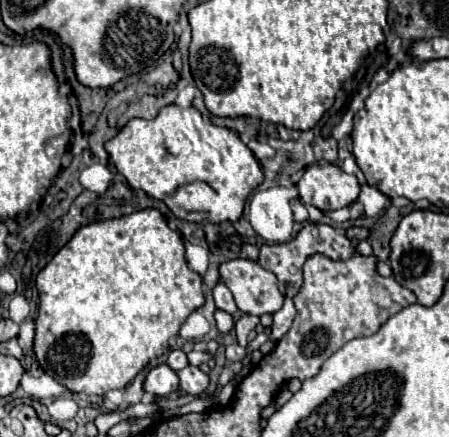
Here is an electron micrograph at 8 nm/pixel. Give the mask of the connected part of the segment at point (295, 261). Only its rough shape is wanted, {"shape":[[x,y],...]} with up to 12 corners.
{"shape":[[308,223],[292,241],[264,245],[258,263],[282,295],[302,287],[314,253],[344,261],[352,245],[330,225]]}

